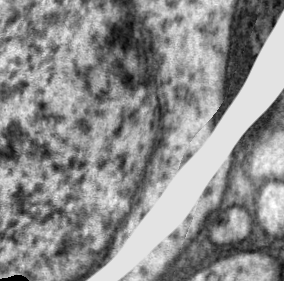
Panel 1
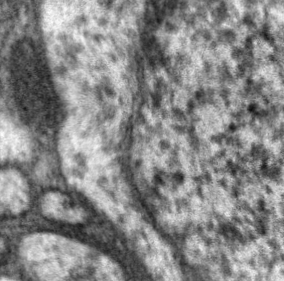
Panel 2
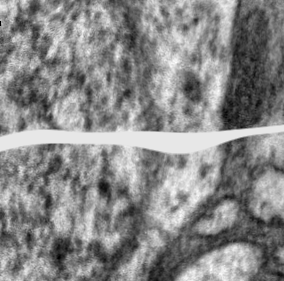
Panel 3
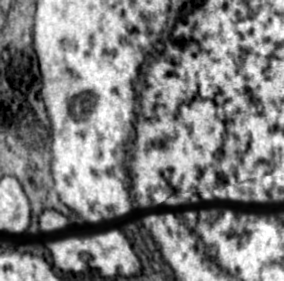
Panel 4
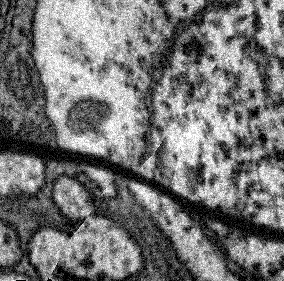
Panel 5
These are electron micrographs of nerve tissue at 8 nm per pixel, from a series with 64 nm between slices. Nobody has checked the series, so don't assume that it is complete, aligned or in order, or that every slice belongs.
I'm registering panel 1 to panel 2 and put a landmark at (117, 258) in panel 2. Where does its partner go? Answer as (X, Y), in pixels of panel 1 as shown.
(185, 275)

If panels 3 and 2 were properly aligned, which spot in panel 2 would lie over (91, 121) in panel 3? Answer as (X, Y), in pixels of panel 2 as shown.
(187, 128)

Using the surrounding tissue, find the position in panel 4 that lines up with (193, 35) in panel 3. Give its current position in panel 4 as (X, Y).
(78, 60)

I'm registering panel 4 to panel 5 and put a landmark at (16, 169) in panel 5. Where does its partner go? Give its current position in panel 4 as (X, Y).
(9, 207)

